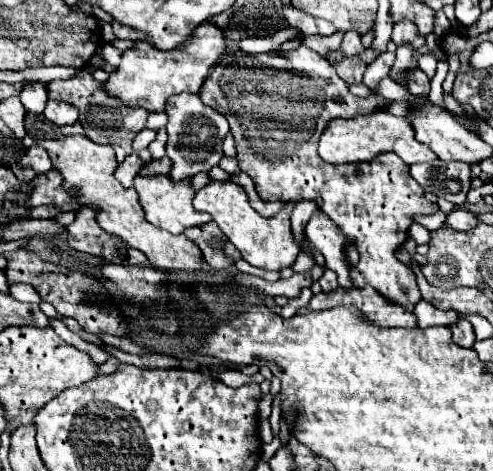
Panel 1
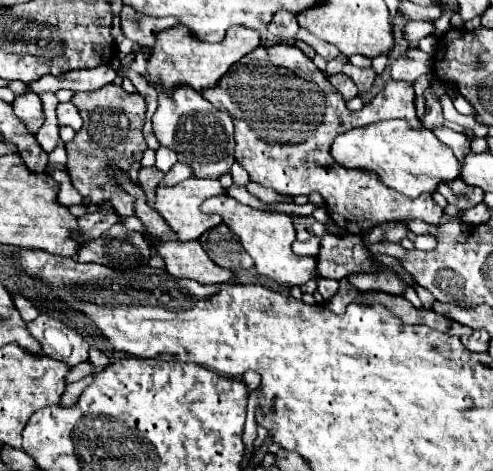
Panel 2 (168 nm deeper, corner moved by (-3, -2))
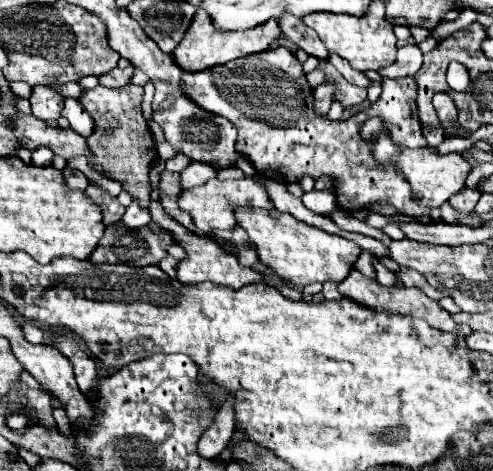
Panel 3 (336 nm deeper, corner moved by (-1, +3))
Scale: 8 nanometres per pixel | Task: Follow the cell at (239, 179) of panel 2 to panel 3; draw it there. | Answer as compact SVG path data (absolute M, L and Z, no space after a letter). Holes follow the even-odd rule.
M264 178L262 186L266 188L266 192L270 192L272 196L272 202L274 202L274 207L285 213L289 213L294 216L296 219L305 222L308 225L317 227L326 226L326 217L325 215L316 214L311 210L308 210L300 198L294 198L286 186L282 182L276 182L276 180L270 180L270 178Z

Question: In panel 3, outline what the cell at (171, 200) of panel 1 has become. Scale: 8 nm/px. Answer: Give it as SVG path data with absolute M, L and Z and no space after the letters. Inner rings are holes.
M214 178L200 188L184 190L178 198L178 206L192 214L192 220L200 230L234 230L236 228L234 212L236 212L236 208L242 208L242 206L274 210L274 204L272 204L268 192L264 190L264 186L260 186L252 178L242 178L242 180L218 180L218 178Z

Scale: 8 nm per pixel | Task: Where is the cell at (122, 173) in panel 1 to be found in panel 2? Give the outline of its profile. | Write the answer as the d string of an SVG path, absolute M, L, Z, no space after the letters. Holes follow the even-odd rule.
M142 167L142 169L138 171L140 187L142 187L144 195L146 195L146 201L152 203L152 205L154 205L154 189L156 189L158 183L162 181L162 177L164 177L164 173L158 171L156 167Z

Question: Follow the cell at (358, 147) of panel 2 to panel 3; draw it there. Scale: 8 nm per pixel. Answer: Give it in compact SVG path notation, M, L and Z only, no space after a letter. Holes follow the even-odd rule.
M368 118L366 124L362 126L360 134L364 138L372 140L374 158L378 162L394 162L394 164L398 164L398 168L404 172L404 176L406 176L412 192L418 194L418 196L414 196L414 200L418 204L424 204L428 208L438 208L444 202L448 202L448 198L452 194L456 194L456 192L460 192L460 190L466 188L466 178L468 178L472 166L460 154L444 154L444 156L440 156L430 146L418 148L418 150L400 148L400 146L392 144L392 140L390 140L390 136L388 136L388 132L386 132L386 128L384 128L384 124L382 124L380 118Z

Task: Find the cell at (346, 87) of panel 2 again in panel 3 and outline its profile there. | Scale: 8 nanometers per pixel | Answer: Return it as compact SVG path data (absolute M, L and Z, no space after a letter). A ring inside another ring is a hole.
M328 82L320 84L314 90L314 112L316 112L316 116L326 116L328 114L330 104L332 104L332 90L334 90L334 86L328 84Z

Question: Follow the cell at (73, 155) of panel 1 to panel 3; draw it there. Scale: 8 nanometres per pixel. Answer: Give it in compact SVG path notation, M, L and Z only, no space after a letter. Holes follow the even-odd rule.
M158 202L158 206L148 206L148 210L150 210L150 214L152 214L152 220L154 220L156 224L160 224L162 228L170 230L170 232L174 234L174 238L180 242L180 246L182 246L182 248L186 250L186 254L188 254L188 258L178 264L178 280L180 280L180 282L184 282L184 284L196 284L196 282L210 280L210 282L214 282L214 284L222 284L222 286L228 286L228 288L234 288L234 290L238 290L240 286L248 286L248 284L252 284L252 282L258 282L258 274L256 274L252 268L240 266L238 260L236 260L236 256L232 256L232 252L224 252L214 240L200 238L200 236L192 234L190 230L186 230L184 226L176 224L176 220L172 220L172 218L164 212L164 208L162 208L160 202Z

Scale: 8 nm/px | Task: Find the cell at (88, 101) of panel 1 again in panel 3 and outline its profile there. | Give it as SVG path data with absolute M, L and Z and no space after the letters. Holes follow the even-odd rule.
M128 84L126 88L120 90L96 86L94 90L88 90L80 98L80 102L96 122L96 130L88 138L88 146L94 152L92 162L100 162L114 180L124 182L124 190L130 192L130 196L136 202L140 202L142 208L146 208L150 204L150 192L152 192L148 170L150 164L158 158L158 152L148 122L142 118L140 110L142 94L144 88L136 84Z

